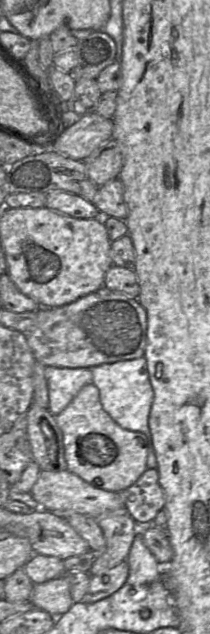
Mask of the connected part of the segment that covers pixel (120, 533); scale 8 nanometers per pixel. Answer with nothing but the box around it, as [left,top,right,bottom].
[89,508,139,575]

